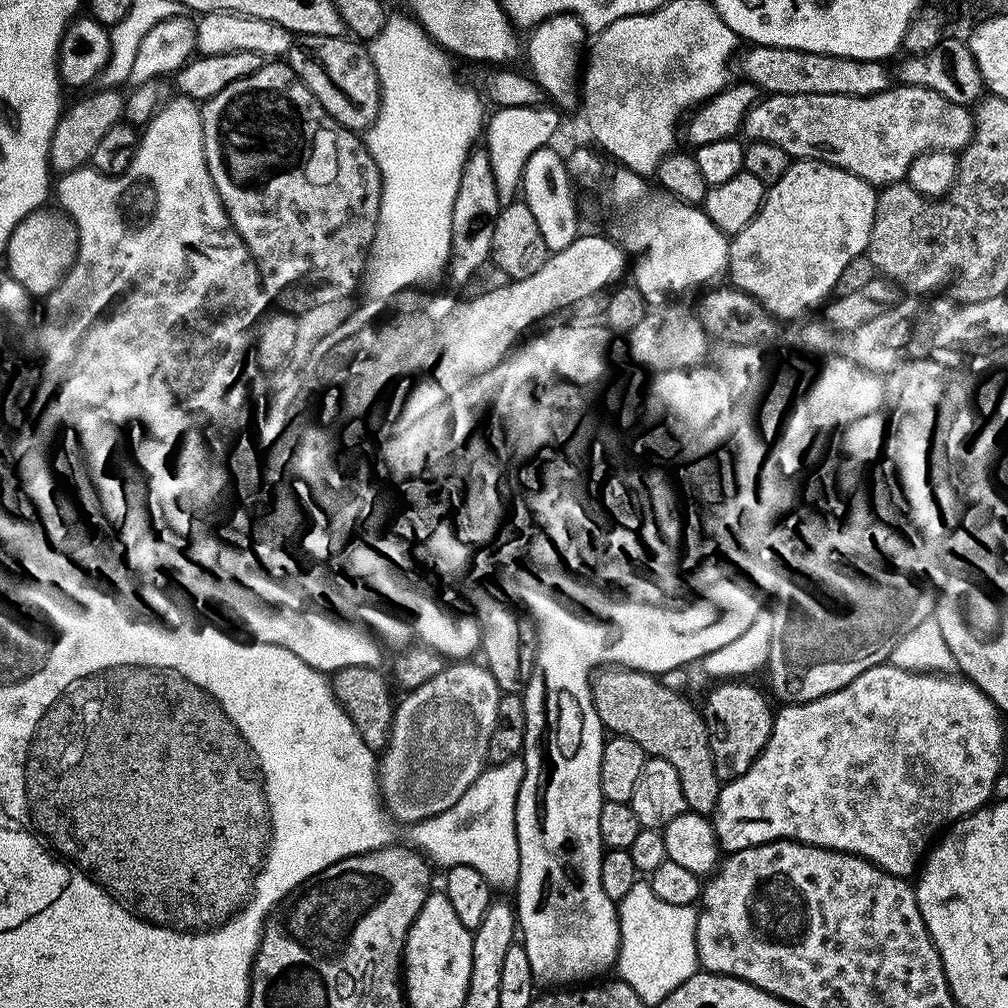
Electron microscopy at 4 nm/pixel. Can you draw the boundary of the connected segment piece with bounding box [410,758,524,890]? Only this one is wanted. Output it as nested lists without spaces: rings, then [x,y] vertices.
[[[520,758],[485,767],[480,777],[470,786],[470,790],[466,790],[466,794],[462,794],[462,798],[458,798],[458,802],[454,802],[450,810],[423,820],[420,824],[411,825],[411,847],[423,853],[433,865],[474,866],[474,870],[478,870],[478,874],[482,874],[482,878],[486,878],[493,889],[515,889],[520,869],[520,851],[516,837],[516,799],[523,777],[524,762]]]

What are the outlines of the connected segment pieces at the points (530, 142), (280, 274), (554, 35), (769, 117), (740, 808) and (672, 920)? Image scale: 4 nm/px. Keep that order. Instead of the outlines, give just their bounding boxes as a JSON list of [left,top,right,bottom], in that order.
[[482,106,561,207],[200,62,380,313],[527,16,586,109],[742,83,973,186],[710,662,1004,877],[618,882,697,1006]]

